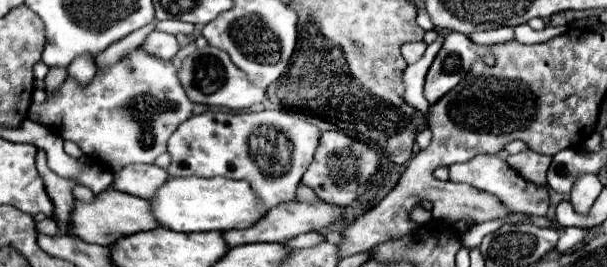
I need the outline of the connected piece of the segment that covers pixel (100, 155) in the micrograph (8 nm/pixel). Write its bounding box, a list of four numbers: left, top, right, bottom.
[35,47,205,173]

